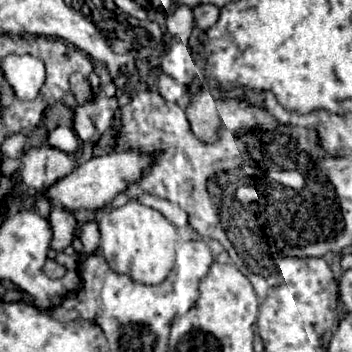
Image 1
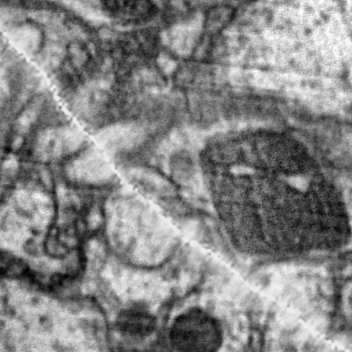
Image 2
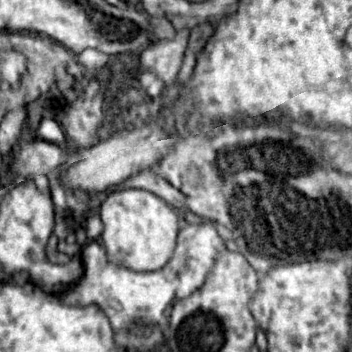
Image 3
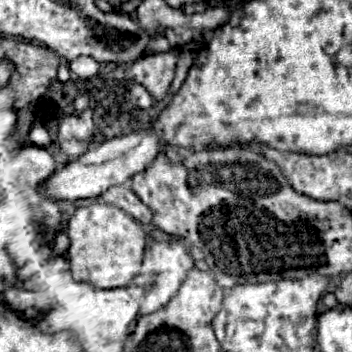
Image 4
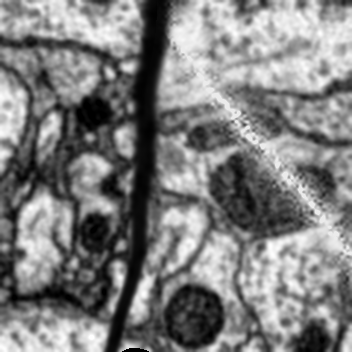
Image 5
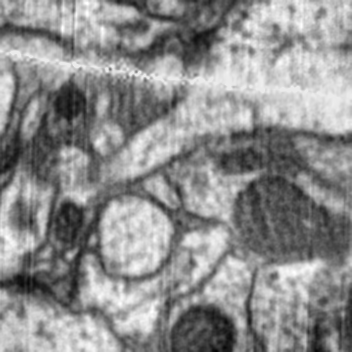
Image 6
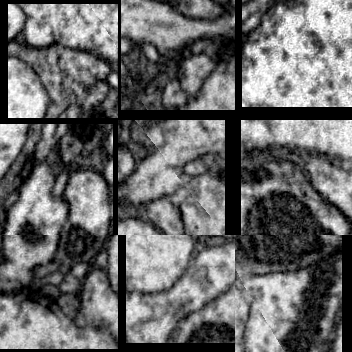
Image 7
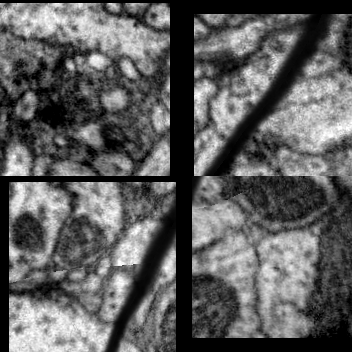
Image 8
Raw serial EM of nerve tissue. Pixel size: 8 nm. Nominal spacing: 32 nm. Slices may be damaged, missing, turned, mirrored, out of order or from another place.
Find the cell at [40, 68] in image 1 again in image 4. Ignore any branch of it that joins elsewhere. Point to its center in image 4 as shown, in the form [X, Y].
[3, 70]

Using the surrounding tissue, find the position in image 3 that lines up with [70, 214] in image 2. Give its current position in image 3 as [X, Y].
[69, 221]

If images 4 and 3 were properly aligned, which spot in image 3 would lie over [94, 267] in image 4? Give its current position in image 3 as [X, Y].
[128, 253]

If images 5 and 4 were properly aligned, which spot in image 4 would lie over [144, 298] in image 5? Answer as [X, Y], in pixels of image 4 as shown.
[118, 330]

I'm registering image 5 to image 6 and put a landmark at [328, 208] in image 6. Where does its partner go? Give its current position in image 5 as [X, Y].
[306, 168]

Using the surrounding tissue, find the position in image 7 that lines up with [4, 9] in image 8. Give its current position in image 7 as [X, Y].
[54, 18]

